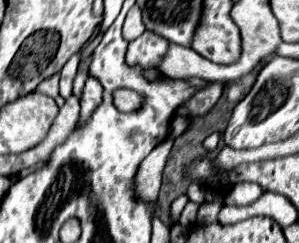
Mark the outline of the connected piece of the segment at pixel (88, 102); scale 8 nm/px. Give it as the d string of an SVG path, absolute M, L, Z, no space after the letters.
M88 77L80 101L82 101L80 125L82 125L82 123L86 123L86 119L92 115L92 111L96 109L96 105L100 105L100 101L102 101L102 85L98 85L98 79L94 81L92 77Z

